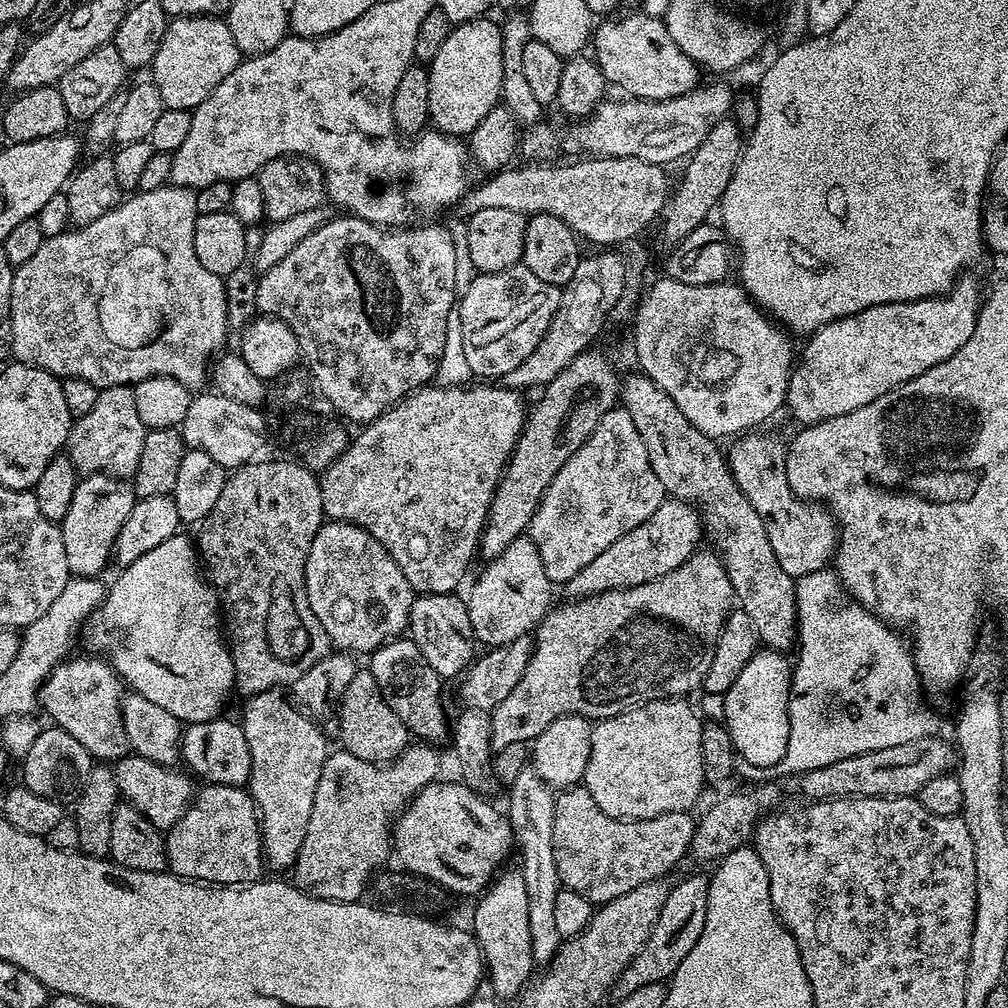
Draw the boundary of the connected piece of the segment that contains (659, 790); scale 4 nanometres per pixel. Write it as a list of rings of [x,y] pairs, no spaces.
[[[684,698],[647,700],[617,716],[605,716],[592,724],[590,762],[586,762],[584,787],[598,802],[598,810],[619,820],[645,820],[667,812],[688,812],[696,804],[700,791],[706,788],[702,762],[701,717]]]

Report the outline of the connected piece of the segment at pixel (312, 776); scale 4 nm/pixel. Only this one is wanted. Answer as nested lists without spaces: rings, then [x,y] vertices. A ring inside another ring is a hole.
[[[283,691],[259,692],[257,696],[247,697],[245,704],[248,705],[244,708],[242,727],[252,763],[252,773],[248,776],[246,787],[252,793],[252,800],[256,803],[260,818],[260,841],[264,847],[264,858],[269,869],[288,870],[298,858],[298,850],[302,850],[302,842],[306,838],[315,790],[322,775],[323,764],[330,753],[329,737],[323,727],[307,712],[297,707]]]

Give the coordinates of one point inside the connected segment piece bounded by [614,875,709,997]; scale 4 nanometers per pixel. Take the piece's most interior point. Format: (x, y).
(680, 925)

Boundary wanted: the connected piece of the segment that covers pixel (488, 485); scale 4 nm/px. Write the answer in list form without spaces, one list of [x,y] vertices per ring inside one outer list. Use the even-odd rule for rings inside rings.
[[[476,382],[471,386],[425,386],[418,388],[410,395],[387,408],[376,420],[363,425],[357,436],[351,437],[348,449],[341,454],[330,467],[319,473],[320,493],[322,494],[322,510],[328,520],[341,520],[347,524],[358,526],[366,530],[398,562],[398,570],[406,574],[406,582],[410,582],[413,593],[416,594],[446,594],[455,593],[456,588],[464,580],[472,559],[478,556],[480,546],[480,535],[484,525],[488,523],[488,508],[491,506],[492,496],[495,494],[496,485],[500,481],[505,465],[524,428],[526,417],[526,406],[519,391],[507,386],[501,386],[496,382]]]

